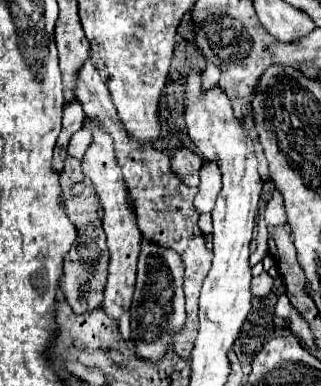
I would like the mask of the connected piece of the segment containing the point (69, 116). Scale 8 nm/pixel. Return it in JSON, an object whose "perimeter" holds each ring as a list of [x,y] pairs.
{"perimeter":[[[77,102],[77,106],[65,106],[65,112],[63,112],[63,134],[59,134],[59,140],[57,140],[57,146],[59,148],[67,148],[73,132],[77,132],[81,128],[81,122],[83,122],[83,108],[81,104]]]}

